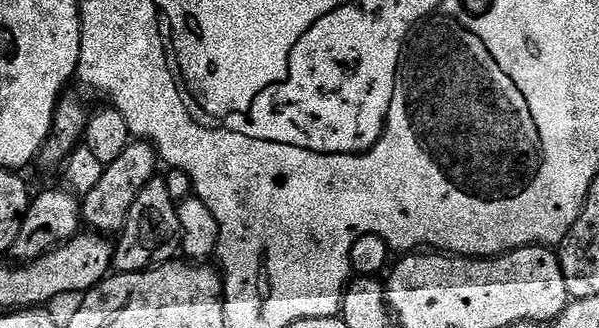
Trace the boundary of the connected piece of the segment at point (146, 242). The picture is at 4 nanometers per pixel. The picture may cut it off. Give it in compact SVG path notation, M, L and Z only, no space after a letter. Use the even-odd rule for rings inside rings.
M154 178L145 185L134 205L130 205L124 227L118 232L117 239L120 240L114 243L112 265L117 272L150 271L161 263L171 263L177 258L180 251L180 226L176 205L163 178Z

